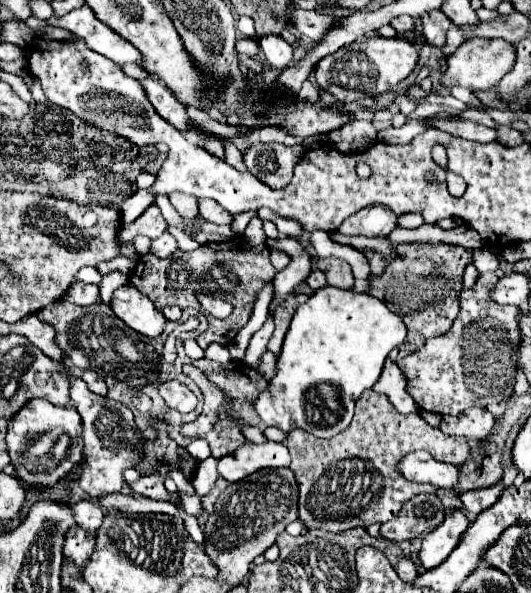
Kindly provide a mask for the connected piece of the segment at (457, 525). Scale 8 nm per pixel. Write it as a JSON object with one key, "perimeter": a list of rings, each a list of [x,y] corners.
{"perimeter":[[[454,510],[454,514],[446,516],[444,522],[436,530],[426,534],[422,540],[422,550],[420,550],[422,566],[426,570],[432,570],[438,564],[442,564],[442,560],[450,556],[452,548],[458,546],[466,526],[468,526],[468,518],[460,510]]]}

